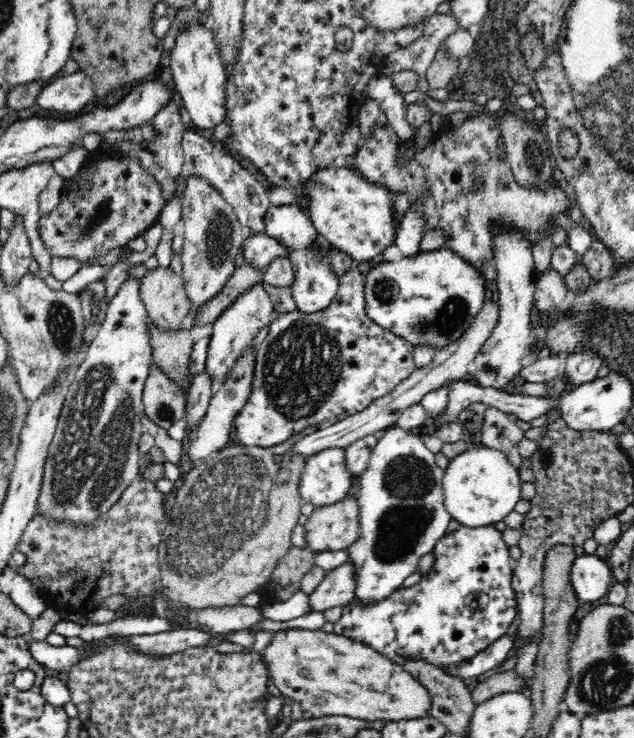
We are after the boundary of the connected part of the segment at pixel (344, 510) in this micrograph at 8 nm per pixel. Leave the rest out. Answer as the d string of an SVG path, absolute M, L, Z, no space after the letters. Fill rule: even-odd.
M348 496L333 505L317 507L304 526L306 542L315 554L346 551L362 534L357 499Z

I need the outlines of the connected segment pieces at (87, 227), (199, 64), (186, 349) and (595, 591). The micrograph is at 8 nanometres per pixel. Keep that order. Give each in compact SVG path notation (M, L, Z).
M96 149L87 158L89 165L86 170L80 170L74 178L70 178L71 186L62 194L58 206L52 212L41 214L36 222L36 231L50 256L75 258L81 266L92 265L101 256L115 248L125 248L133 238L141 236L149 227L159 220L161 210L165 207L166 198L162 194L162 185L142 169L137 158L118 158L111 152L96 155Z
M198 22L188 25L185 31L176 39L176 48L172 50L168 71L175 85L176 96L182 101L184 110L190 115L190 120L196 131L212 130L222 122L227 121L227 72L218 55L218 46L212 29Z
M149 320L148 333L150 333L153 363L187 392L191 383L186 381L184 376L188 374L190 354L196 347L190 337L190 327L164 330Z
M578 556L571 568L571 584L580 601L602 601L612 587L612 572L600 557Z

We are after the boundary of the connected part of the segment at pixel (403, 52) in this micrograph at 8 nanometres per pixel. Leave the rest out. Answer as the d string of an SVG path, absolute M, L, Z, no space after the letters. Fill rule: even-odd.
M434 13L426 20L422 37L408 47L388 54L380 72L389 80L398 72L416 72L420 77L425 77L437 51L458 29L458 23L450 13Z

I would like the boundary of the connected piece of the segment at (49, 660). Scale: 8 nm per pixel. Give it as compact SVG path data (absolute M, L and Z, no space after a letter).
M30 639L30 653L34 661L44 665L49 672L60 675L64 670L70 670L83 656L83 648L72 648L69 645L52 646L46 641Z

